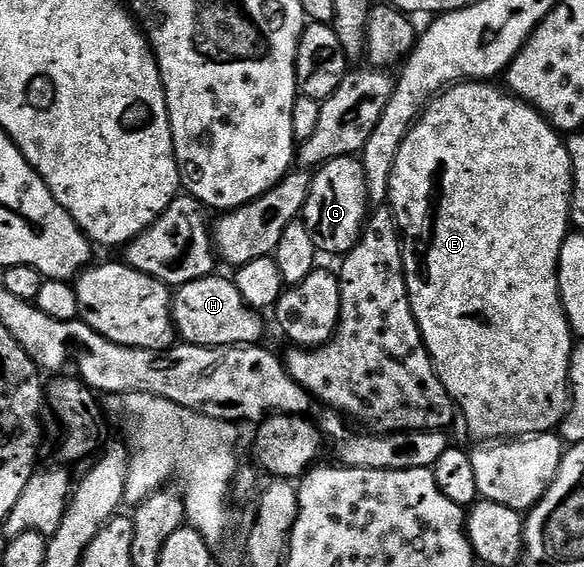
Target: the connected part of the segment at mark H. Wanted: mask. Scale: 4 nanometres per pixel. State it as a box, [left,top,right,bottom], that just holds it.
[171,273,264,347]

